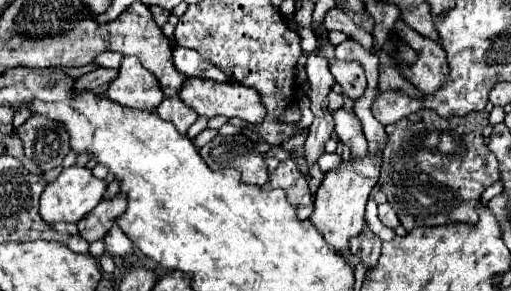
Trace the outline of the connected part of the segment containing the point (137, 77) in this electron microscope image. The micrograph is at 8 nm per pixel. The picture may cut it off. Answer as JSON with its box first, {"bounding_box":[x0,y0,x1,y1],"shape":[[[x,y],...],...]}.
{"bounding_box":[106,57,164,111],"shape":[[[122,57],[118,77],[110,83],[106,95],[124,107],[144,111],[156,109],[164,99],[158,81],[142,67],[138,57]]]}

